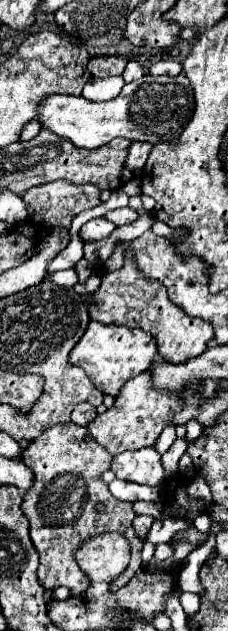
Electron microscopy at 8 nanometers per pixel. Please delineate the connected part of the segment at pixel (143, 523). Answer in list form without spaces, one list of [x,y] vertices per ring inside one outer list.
[[[137,516],[133,520],[133,528],[135,528],[135,532],[141,540],[145,540],[145,536],[149,534],[149,528],[151,528],[153,522],[155,522],[155,518],[151,518],[151,516]]]

